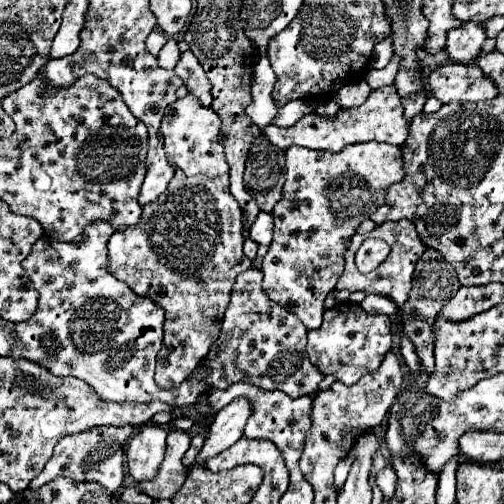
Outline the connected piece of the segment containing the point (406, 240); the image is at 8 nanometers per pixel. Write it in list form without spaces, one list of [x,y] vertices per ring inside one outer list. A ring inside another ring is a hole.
[[[401,219],[401,221],[395,221],[395,223],[383,223],[379,227],[375,227],[371,233],[367,235],[361,235],[361,233],[355,233],[351,237],[351,247],[347,249],[345,253],[345,271],[343,275],[339,277],[337,281],[337,289],[347,289],[347,291],[363,291],[363,293],[377,293],[377,295],[383,295],[383,297],[389,297],[397,303],[397,307],[401,309],[403,303],[407,301],[407,295],[411,291],[411,277],[413,277],[413,271],[415,271],[415,263],[419,261],[419,257],[423,255],[425,247],[415,231],[415,225],[409,221],[409,219]],[[367,237],[375,237],[375,239],[383,239],[387,241],[387,245],[391,245],[391,253],[389,257],[371,273],[361,273],[357,271],[355,267],[355,253],[359,249],[359,245],[367,239]]]

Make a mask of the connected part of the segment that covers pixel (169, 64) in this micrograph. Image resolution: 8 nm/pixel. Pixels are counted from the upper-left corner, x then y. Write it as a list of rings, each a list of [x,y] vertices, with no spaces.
[[[171,37],[171,39],[165,43],[165,47],[161,49],[159,57],[157,57],[157,59],[159,59],[159,67],[163,67],[163,69],[175,69],[179,57],[181,57],[181,51],[179,51],[179,47],[177,47],[177,41]]]

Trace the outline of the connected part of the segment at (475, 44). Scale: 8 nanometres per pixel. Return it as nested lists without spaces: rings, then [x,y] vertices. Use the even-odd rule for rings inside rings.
[[[467,21],[459,29],[451,29],[445,43],[445,53],[455,63],[471,63],[481,51],[485,41],[485,31],[479,23]]]

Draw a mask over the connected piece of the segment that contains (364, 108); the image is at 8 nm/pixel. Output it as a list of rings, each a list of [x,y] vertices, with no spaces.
[[[395,85],[371,91],[371,95],[361,107],[355,107],[349,111],[341,109],[335,119],[327,119],[327,117],[319,117],[311,113],[287,129],[279,129],[275,125],[267,125],[263,129],[263,135],[271,143],[275,143],[279,149],[299,145],[307,149],[321,149],[321,151],[333,151],[333,153],[341,151],[349,143],[363,143],[363,141],[383,141],[389,145],[403,145],[407,139],[407,133],[409,133],[409,127],[403,115],[403,105],[397,99]]]

